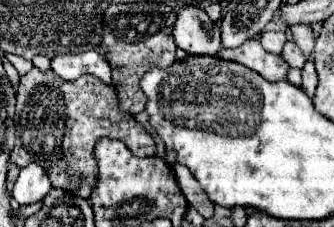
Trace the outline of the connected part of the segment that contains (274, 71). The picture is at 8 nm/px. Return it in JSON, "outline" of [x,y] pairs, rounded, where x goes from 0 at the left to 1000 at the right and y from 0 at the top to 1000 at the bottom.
{"outline":[[[749,163],[743,181],[731,181],[719,207],[701,207],[701,216],[665,207],[653,225],[653,251],[683,260],[683,269],[707,269],[707,278],[766,313],[772,330],[784,330],[802,357],[850,348],[856,313],[862,313],[862,278],[838,242],[802,233],[766,163]]]}

